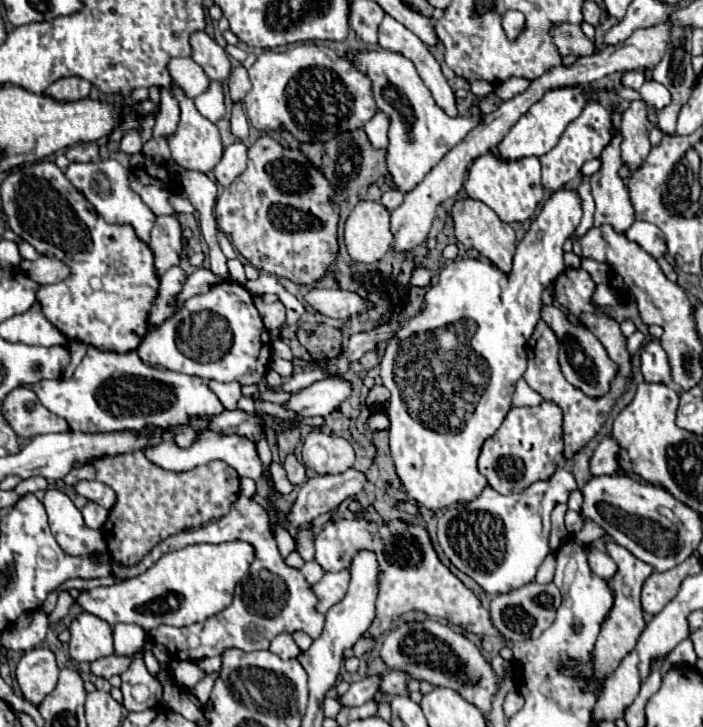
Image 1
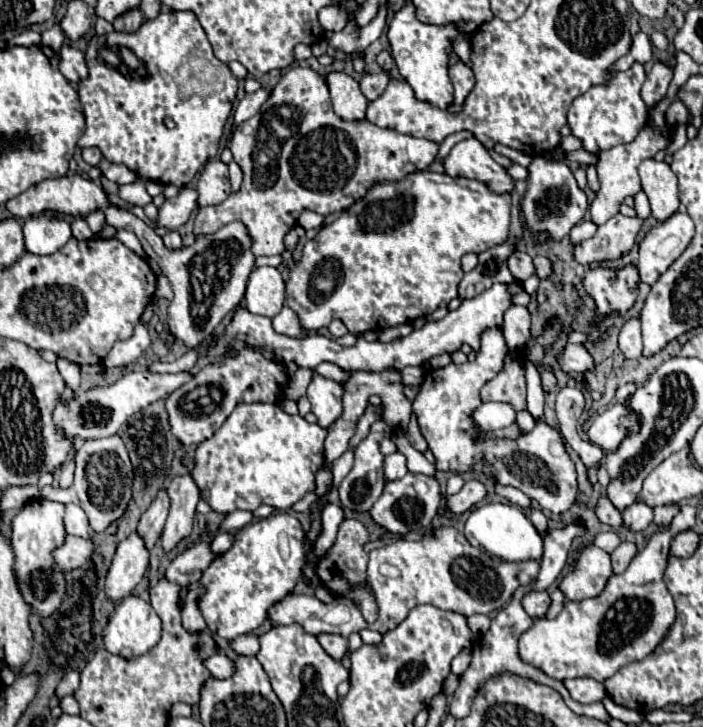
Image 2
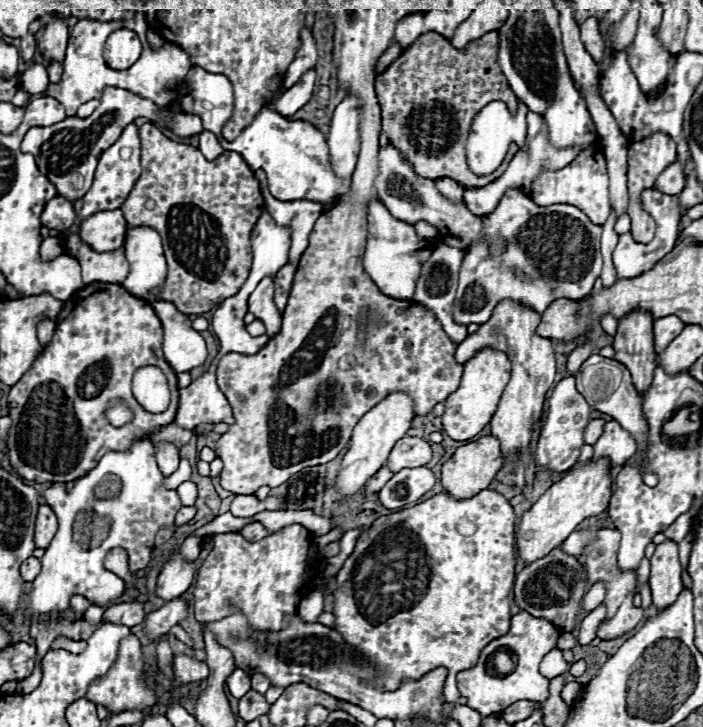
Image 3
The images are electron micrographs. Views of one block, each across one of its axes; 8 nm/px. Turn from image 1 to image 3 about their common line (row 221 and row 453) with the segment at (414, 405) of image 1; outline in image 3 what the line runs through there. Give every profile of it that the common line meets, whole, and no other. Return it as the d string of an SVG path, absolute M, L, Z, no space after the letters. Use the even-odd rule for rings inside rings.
M574 376L562 378L556 384L552 396L548 398L548 412L546 412L546 420L544 420L540 438L536 442L534 462L550 472L570 470L580 456L580 448L584 446L584 430L590 422L590 412L592 412L592 408L588 406L584 396L574 386Z

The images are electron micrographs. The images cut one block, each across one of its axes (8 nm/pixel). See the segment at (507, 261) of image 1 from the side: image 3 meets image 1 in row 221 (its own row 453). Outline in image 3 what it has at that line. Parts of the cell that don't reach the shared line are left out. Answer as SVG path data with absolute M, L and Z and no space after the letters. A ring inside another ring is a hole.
M484 436L476 442L464 444L464 446L456 448L452 458L446 460L442 466L442 478L440 478L442 492L446 492L448 496L452 496L456 500L466 500L474 494L478 494L480 490L486 490L502 466L504 466L504 460L502 460L500 444L494 436Z

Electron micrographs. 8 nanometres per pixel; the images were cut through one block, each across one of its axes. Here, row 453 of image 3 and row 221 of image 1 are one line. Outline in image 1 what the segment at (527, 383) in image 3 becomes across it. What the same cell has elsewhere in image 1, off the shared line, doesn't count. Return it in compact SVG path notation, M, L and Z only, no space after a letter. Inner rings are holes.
M486 152L484 156L476 158L468 170L468 180L464 188L470 198L484 202L490 206L502 222L524 222L528 220L538 202L544 198L544 188L540 182L540 162L538 158L520 158L516 162L500 160L494 152Z

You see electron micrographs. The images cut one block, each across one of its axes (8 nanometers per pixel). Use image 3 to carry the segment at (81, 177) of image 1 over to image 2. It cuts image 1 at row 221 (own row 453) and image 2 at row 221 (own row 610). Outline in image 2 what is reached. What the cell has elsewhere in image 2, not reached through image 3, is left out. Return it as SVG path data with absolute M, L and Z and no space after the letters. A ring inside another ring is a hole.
M30 218L24 222L26 250L32 254L54 254L70 240L70 224L62 218Z

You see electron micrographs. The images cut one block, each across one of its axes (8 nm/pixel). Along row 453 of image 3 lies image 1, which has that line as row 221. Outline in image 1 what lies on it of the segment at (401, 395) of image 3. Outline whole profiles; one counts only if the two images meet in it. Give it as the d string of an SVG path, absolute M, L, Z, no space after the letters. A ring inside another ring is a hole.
M358 202L346 220L344 242L356 262L378 262L394 242L394 234L390 234L390 212L380 202Z

